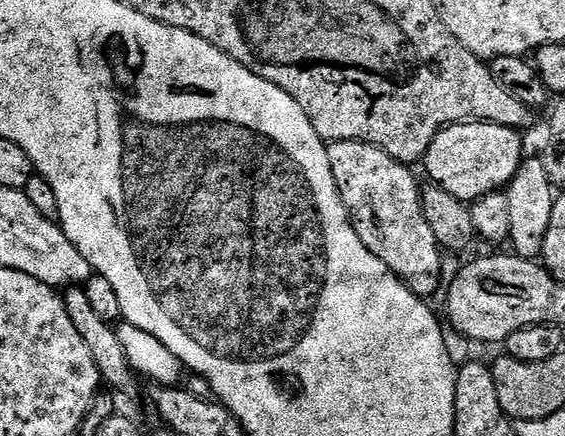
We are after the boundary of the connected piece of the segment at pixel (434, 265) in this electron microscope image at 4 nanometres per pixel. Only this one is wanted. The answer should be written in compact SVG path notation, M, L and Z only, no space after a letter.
M330 142L327 146L329 163L333 169L333 179L337 185L337 192L341 195L341 202L349 210L349 217L357 228L363 244L370 252L377 255L414 294L429 296L437 290L441 282L441 257L443 251L437 245L435 232L427 228L427 220L421 208L421 190L413 179L408 165L395 161L385 155L378 146L369 142Z

